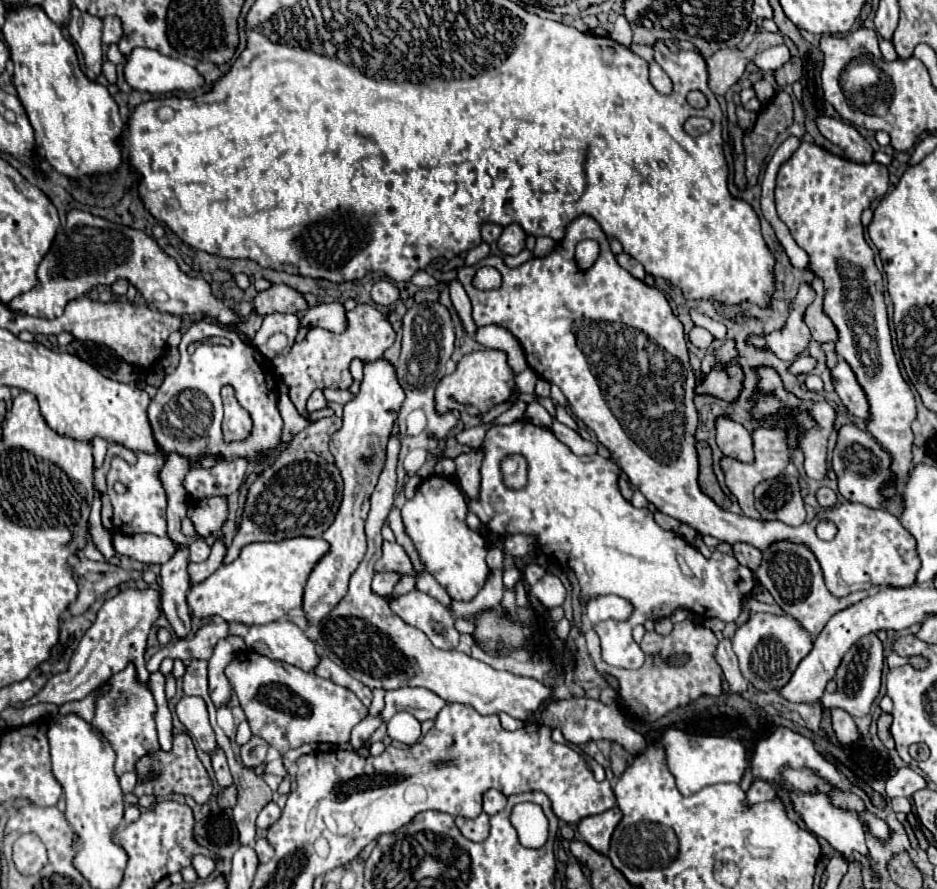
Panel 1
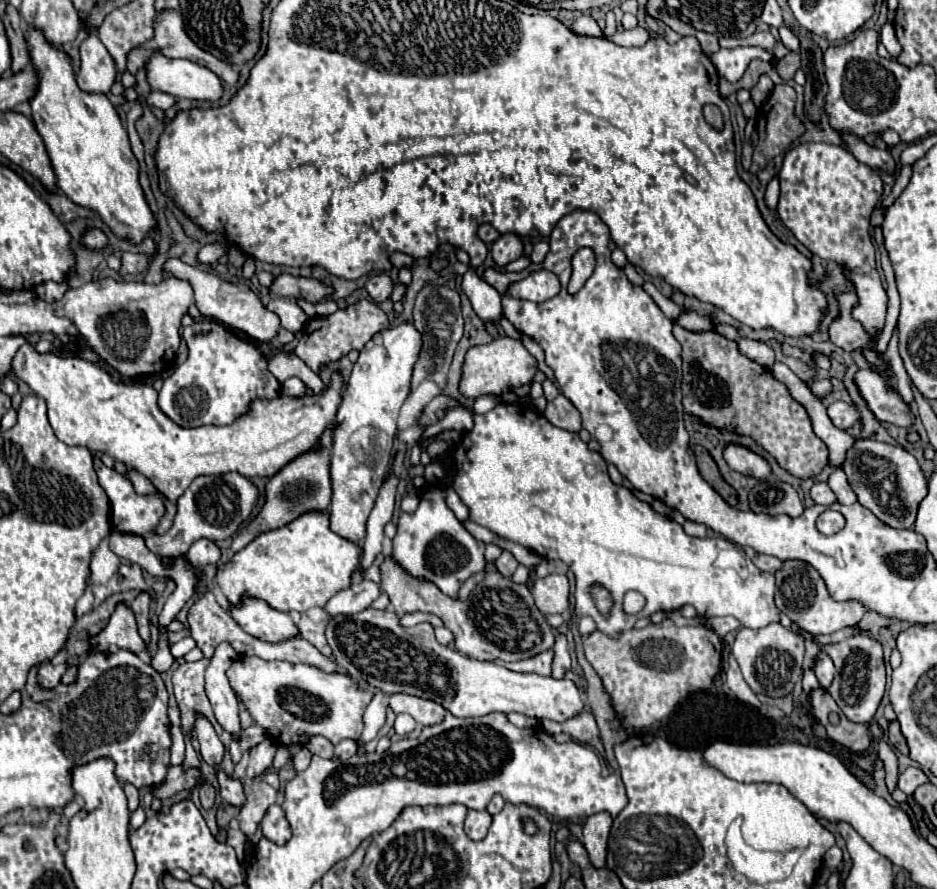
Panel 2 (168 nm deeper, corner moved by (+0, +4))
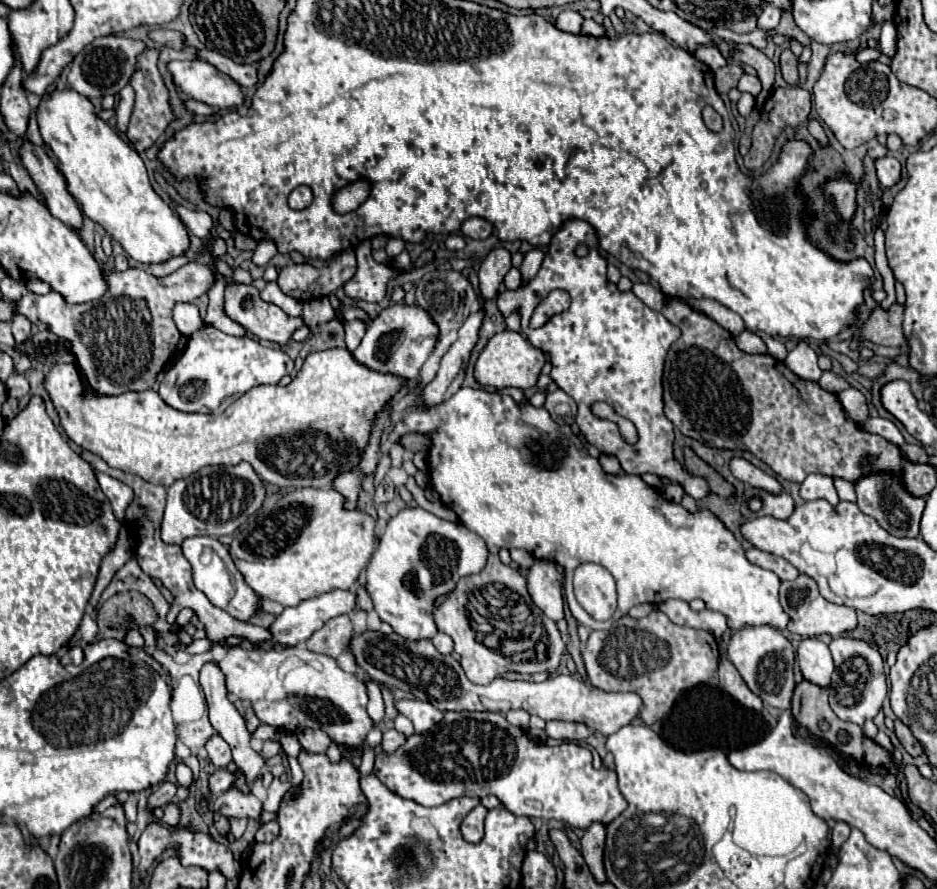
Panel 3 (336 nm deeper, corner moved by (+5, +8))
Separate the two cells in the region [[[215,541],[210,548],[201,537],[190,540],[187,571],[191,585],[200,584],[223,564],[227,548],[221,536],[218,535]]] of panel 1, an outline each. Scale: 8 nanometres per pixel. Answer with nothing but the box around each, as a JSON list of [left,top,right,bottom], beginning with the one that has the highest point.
[[187,536,227,585],[189,537,211,563]]

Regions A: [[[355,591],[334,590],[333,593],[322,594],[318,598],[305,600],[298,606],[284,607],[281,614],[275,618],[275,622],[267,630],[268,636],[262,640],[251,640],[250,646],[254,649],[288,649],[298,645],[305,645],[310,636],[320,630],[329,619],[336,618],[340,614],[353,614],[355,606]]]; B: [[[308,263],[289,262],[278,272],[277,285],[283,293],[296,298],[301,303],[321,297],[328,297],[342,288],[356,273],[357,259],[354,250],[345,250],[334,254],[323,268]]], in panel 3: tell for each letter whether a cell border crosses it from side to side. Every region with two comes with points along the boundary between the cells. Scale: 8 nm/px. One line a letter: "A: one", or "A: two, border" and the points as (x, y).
A: one
B: one

